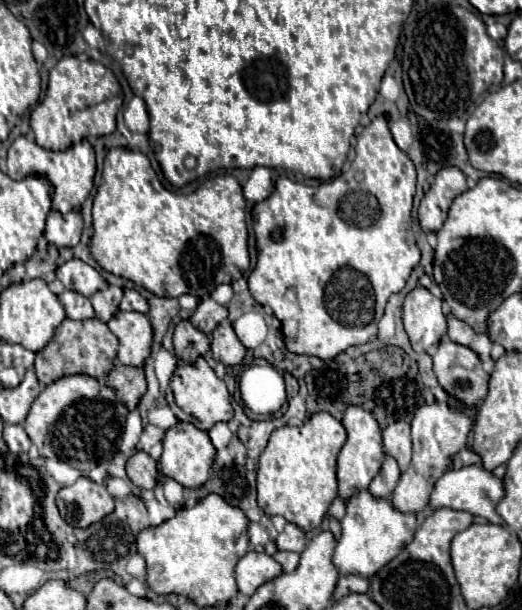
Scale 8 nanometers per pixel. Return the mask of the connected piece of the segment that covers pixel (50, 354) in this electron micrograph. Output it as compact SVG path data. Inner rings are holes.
M65 318L63 324L59 324L59 328L55 330L55 336L47 344L47 348L39 350L35 356L37 378L43 386L71 374L87 374L97 380L105 380L105 376L113 368L117 356L117 344L119 344L117 336L107 328L105 322L99 322L97 318L83 320L83 322Z

